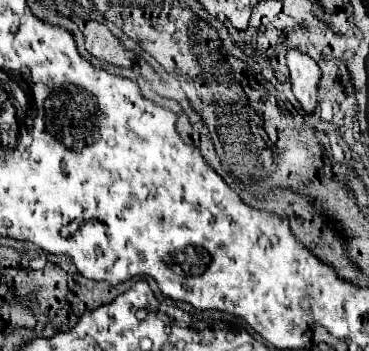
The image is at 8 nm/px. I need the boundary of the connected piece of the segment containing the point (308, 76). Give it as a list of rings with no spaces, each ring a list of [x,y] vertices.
[[[297,48],[287,50],[287,66],[291,72],[289,78],[293,84],[295,96],[301,102],[303,110],[311,114],[317,106],[317,84],[319,84],[321,70],[309,54],[303,54]]]

